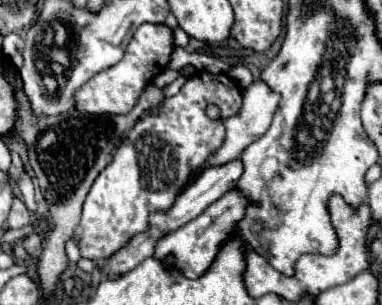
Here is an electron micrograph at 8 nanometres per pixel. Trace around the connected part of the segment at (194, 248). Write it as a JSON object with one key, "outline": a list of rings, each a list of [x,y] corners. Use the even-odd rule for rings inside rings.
{"outline":[[[228,191],[224,197],[220,197],[218,201],[214,201],[202,215],[198,215],[196,219],[192,219],[190,223],[186,223],[184,227],[180,227],[178,231],[166,235],[158,245],[156,245],[156,253],[154,257],[162,259],[166,255],[174,255],[176,257],[176,267],[182,269],[182,273],[188,279],[196,279],[200,277],[210,263],[214,261],[220,245],[236,231],[236,223],[244,217],[246,213],[246,205],[248,199],[244,199],[238,191]]]}

